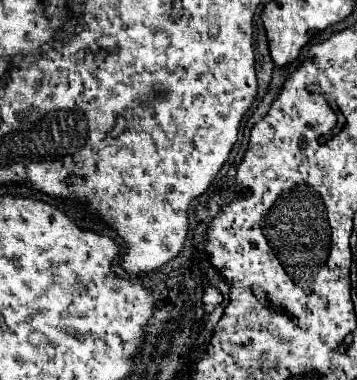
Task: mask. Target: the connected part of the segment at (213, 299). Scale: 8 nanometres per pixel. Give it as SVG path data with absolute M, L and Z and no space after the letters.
M207 286L202 299L205 314L212 312L222 302L222 299L222 294L216 286Z

